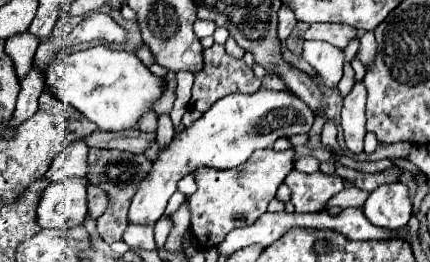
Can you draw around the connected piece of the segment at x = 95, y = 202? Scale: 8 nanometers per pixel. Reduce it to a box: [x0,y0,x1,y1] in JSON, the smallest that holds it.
[86,185,108,219]

